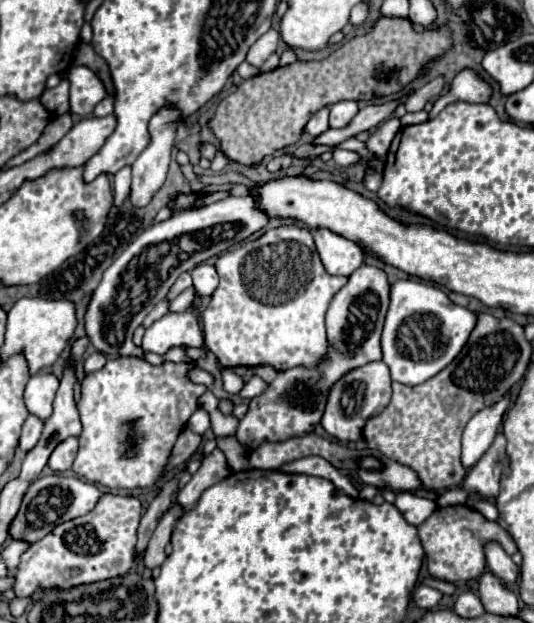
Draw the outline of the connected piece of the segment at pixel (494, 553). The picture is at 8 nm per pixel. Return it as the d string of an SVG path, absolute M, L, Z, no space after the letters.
M488 543L486 545L486 561L488 567L496 577L500 577L504 583L516 583L518 581L518 567L510 559L510 555L504 553L504 549L498 543Z

